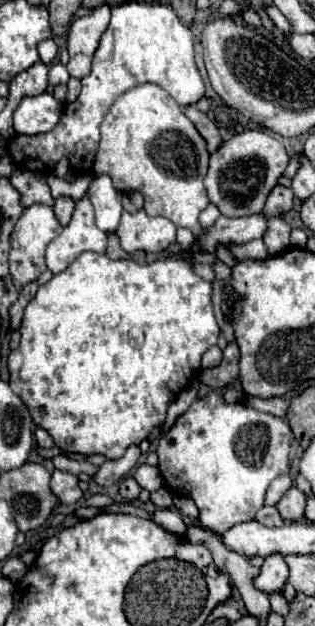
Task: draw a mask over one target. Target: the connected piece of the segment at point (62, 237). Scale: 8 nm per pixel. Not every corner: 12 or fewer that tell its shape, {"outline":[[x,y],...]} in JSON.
{"outline":[[89,198],[47,246],[47,268],[63,272],[81,252],[105,252]]}

